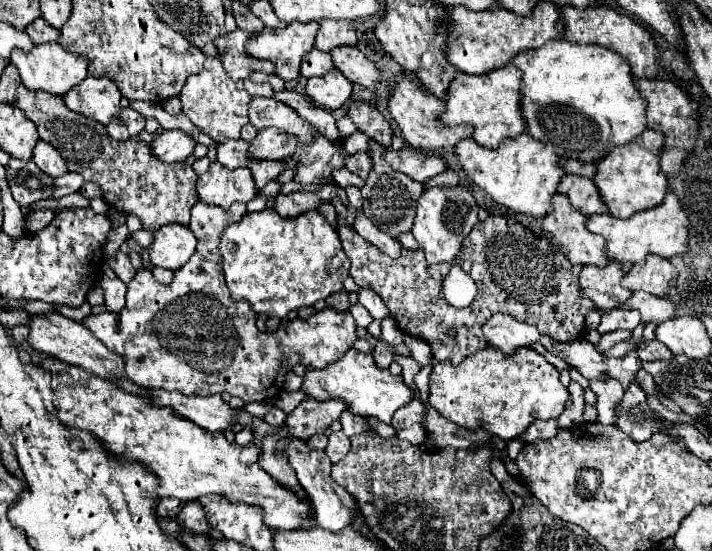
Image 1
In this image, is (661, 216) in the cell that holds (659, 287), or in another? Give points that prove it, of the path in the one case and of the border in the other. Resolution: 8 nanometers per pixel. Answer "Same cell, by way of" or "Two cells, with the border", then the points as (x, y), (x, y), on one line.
Two cells, with the border (631, 264), (637, 263), (640, 265), (644, 265), (645, 258), (649, 254), (658, 254), (659, 256), (661, 256), (661, 258), (670, 259)

